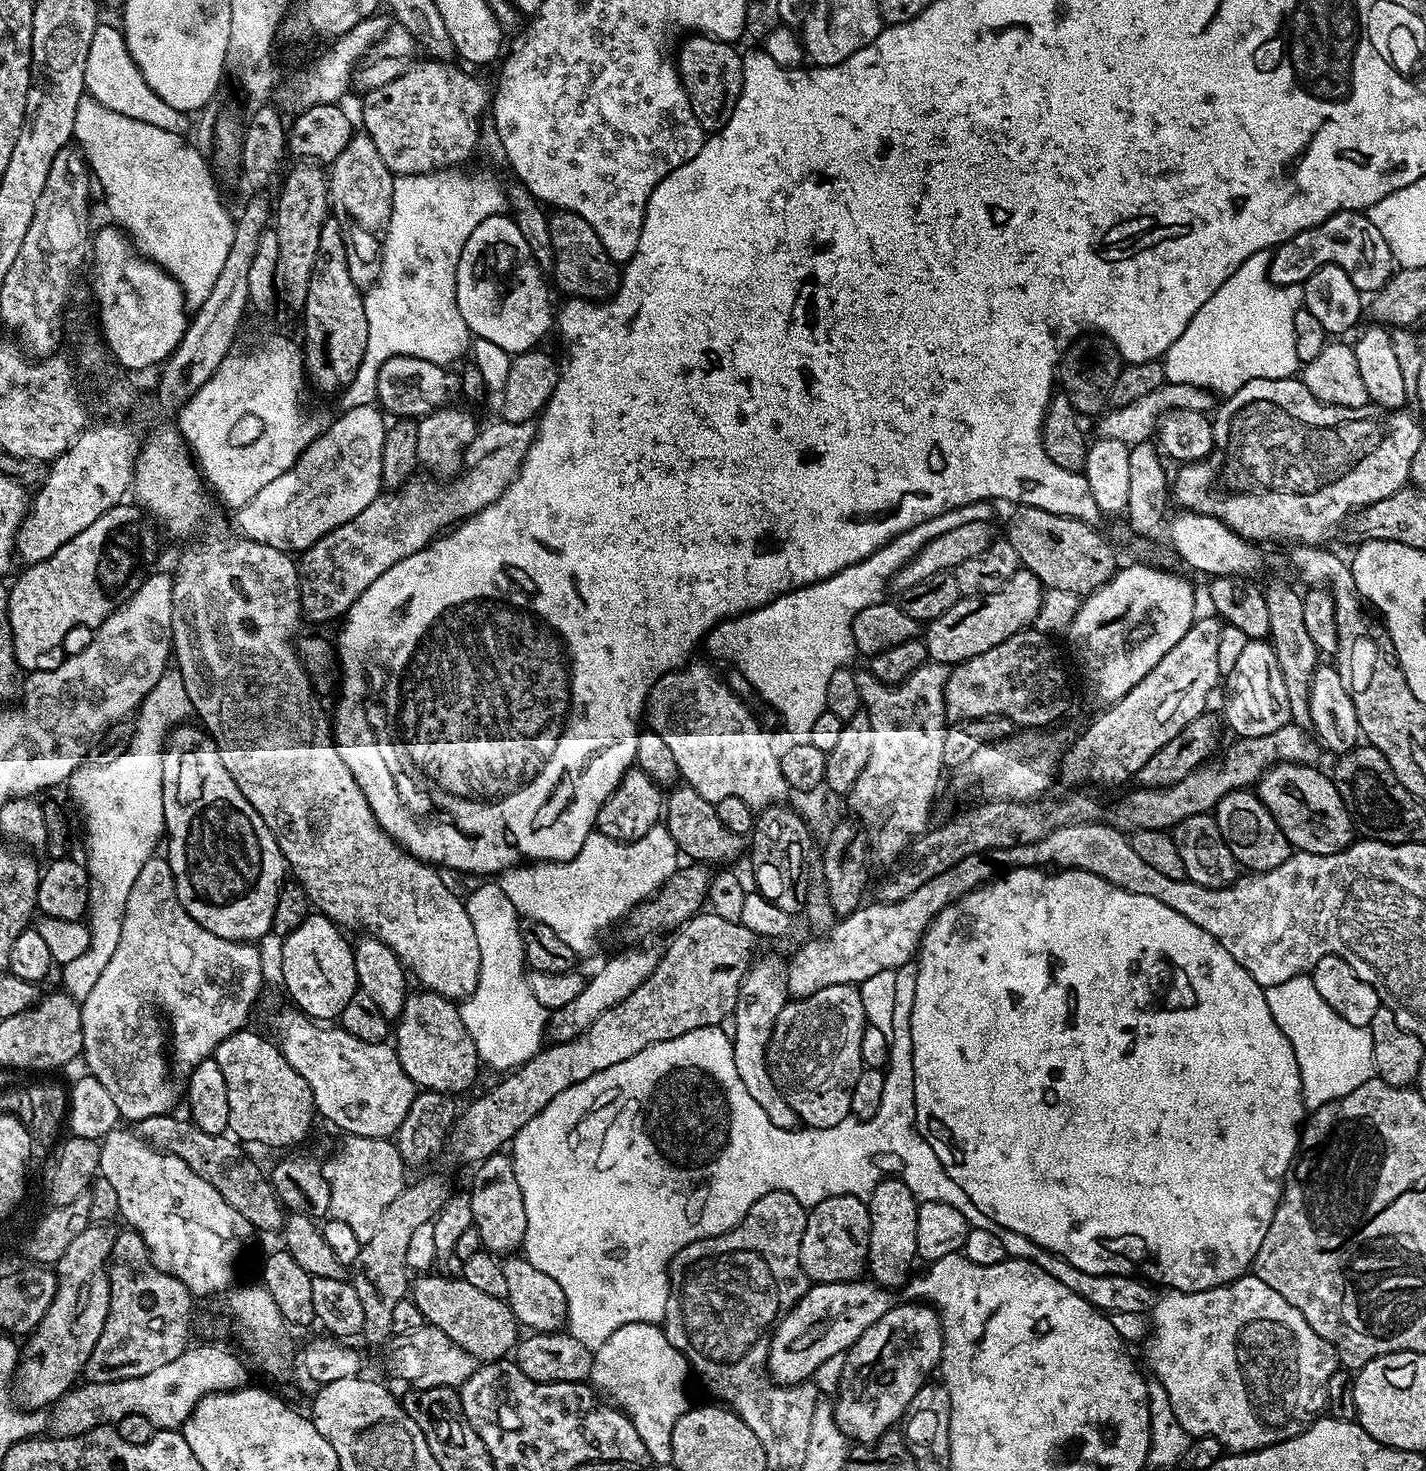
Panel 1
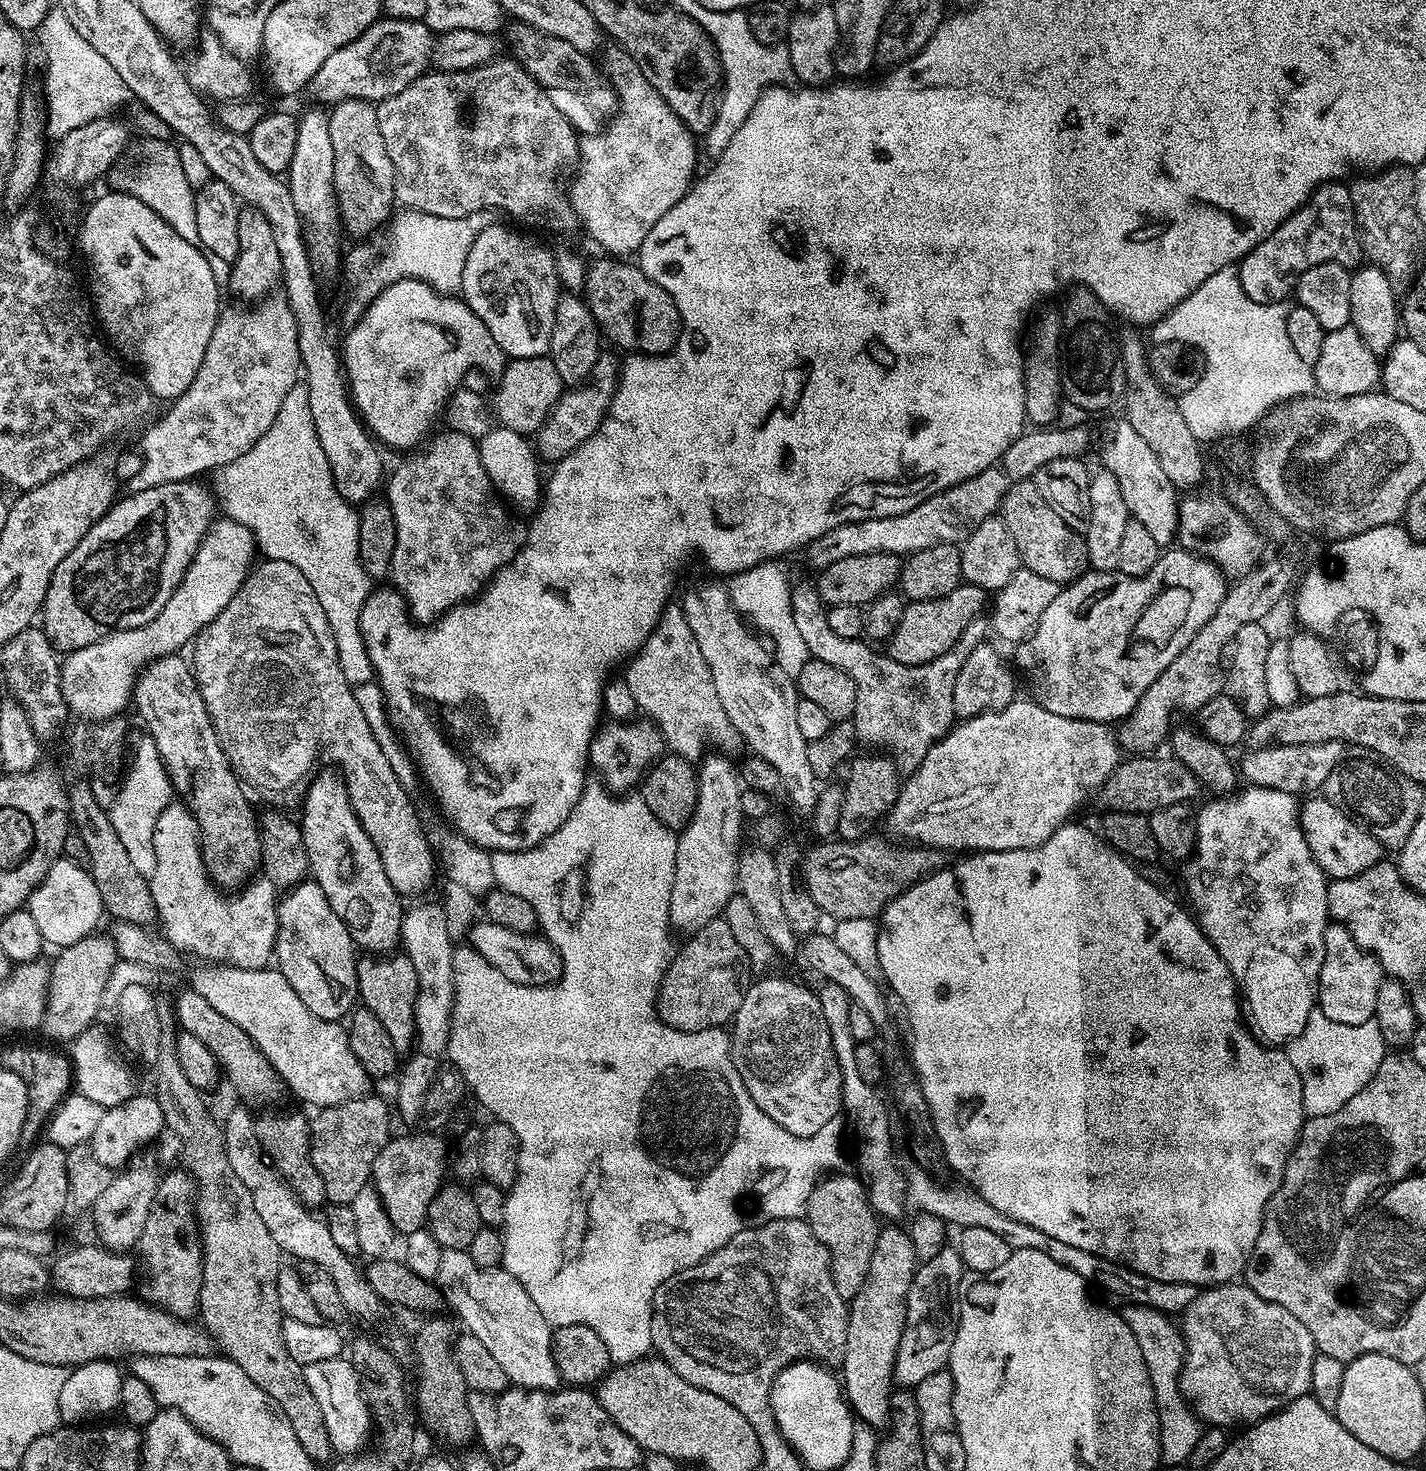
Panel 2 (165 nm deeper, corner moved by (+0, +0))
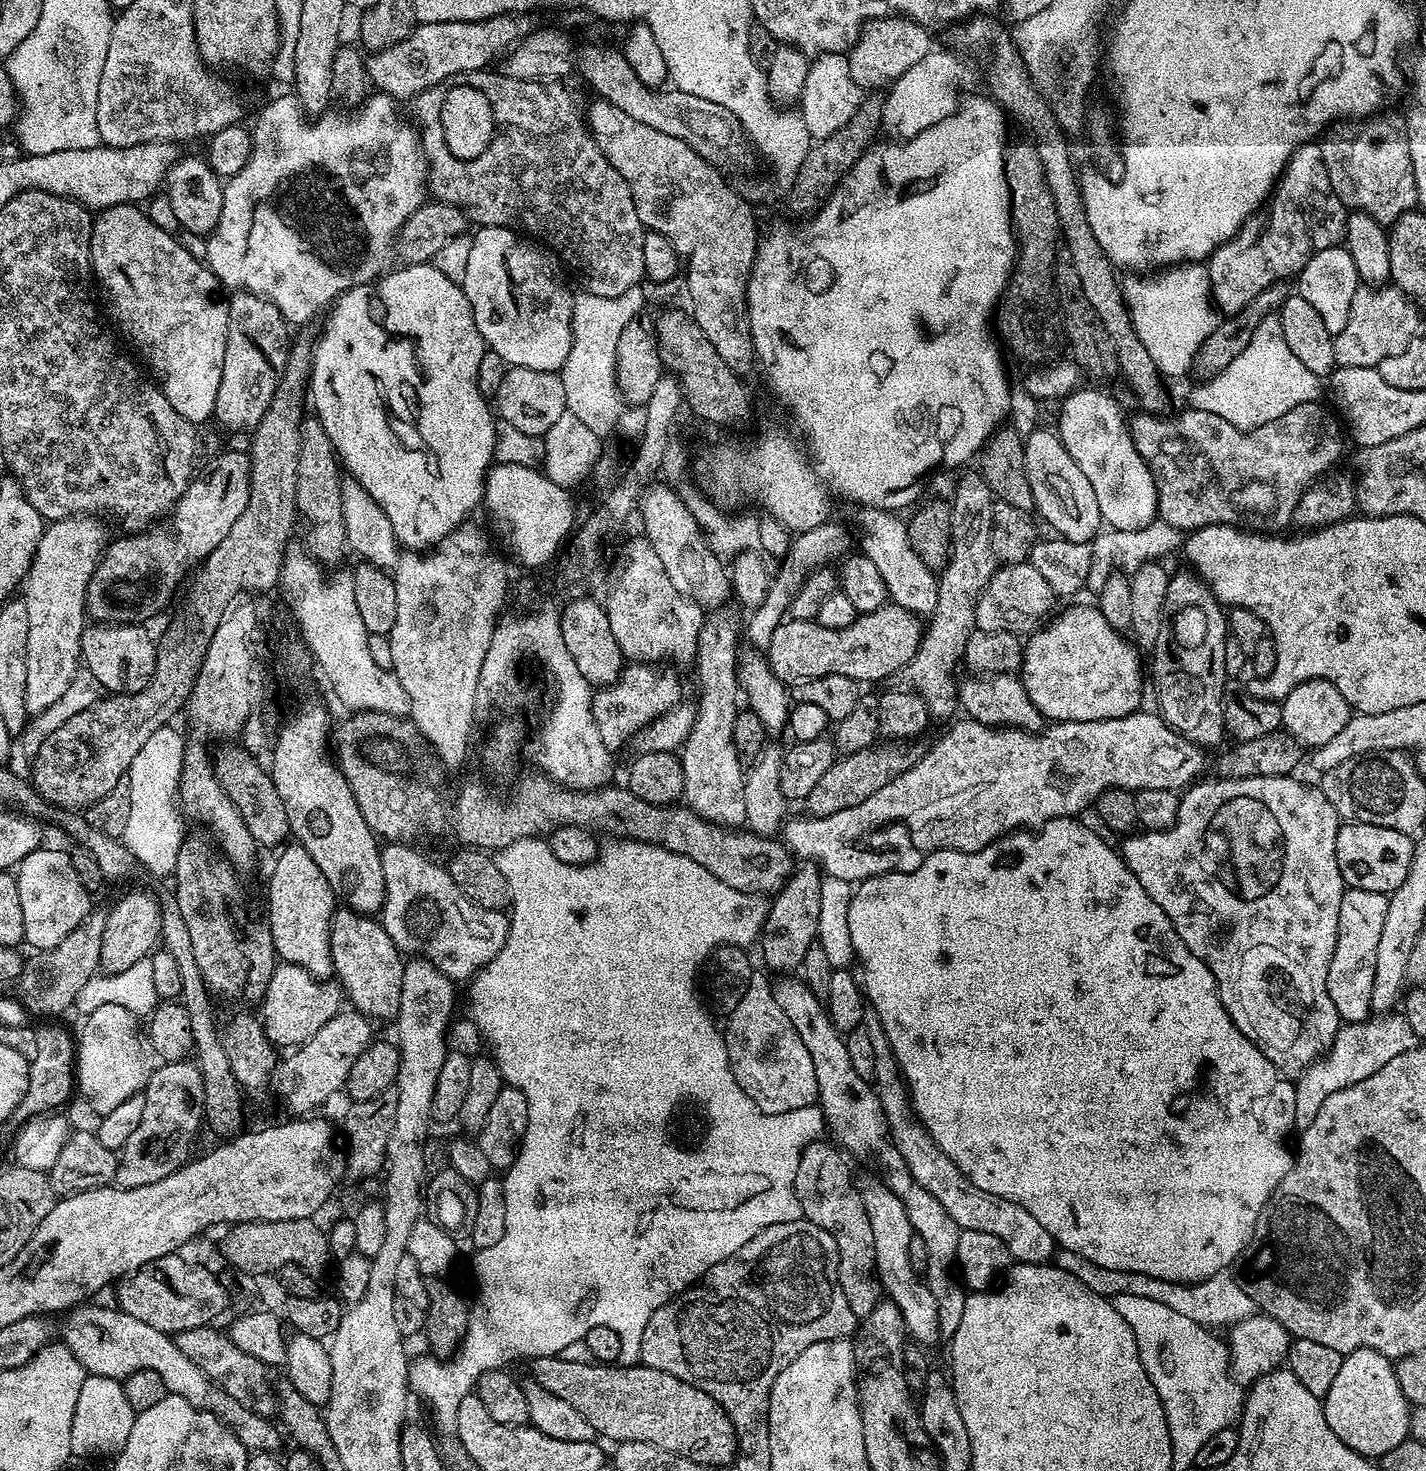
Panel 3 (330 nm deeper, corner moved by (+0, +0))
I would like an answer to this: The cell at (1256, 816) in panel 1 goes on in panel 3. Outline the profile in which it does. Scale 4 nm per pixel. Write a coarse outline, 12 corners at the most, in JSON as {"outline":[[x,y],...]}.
{"outline":[[1195,571],[1168,578],[1155,707],[1198,748],[1226,740],[1228,617]]}

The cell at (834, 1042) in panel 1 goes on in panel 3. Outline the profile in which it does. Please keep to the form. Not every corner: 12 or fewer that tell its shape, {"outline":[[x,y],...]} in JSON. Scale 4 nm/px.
{"outline":[[753,971],[722,1031],[738,1086],[771,1116],[813,1107],[814,1062]]}

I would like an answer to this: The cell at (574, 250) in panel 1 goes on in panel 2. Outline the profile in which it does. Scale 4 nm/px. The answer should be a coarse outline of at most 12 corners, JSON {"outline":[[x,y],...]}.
{"outline":[[639,263],[587,265],[582,299],[628,354],[663,356],[678,306]]}

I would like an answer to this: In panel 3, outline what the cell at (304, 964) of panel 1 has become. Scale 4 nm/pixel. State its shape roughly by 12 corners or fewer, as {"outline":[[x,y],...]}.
{"outline":[[300,844],[268,876],[277,957],[333,975],[338,901]]}

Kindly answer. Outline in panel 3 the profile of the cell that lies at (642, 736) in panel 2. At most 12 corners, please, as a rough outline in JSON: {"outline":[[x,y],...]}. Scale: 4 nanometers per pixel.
{"outline":[[632,662],[593,691],[609,750],[681,703],[680,680]]}

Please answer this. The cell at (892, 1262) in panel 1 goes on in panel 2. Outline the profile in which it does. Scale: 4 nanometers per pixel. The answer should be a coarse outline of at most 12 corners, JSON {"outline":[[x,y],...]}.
{"outline":[[881,1227],[850,1301],[842,1391],[861,1425],[892,1414],[892,1371],[918,1267]]}

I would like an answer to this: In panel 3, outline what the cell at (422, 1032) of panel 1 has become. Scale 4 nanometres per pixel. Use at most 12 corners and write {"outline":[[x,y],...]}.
{"outline":[[347,906],[330,924],[332,970],[351,1007],[395,1021],[405,957]]}

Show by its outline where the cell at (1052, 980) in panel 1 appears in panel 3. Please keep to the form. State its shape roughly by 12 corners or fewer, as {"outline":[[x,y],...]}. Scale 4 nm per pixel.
{"outline":[[1080,818],[859,881],[910,1107],[1196,1284],[1296,1084]]}

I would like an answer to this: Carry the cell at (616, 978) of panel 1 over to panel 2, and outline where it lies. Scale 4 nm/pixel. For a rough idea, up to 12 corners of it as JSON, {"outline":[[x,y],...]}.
{"outline":[[698,764],[676,836],[670,922],[689,936],[737,895],[742,781]]}

